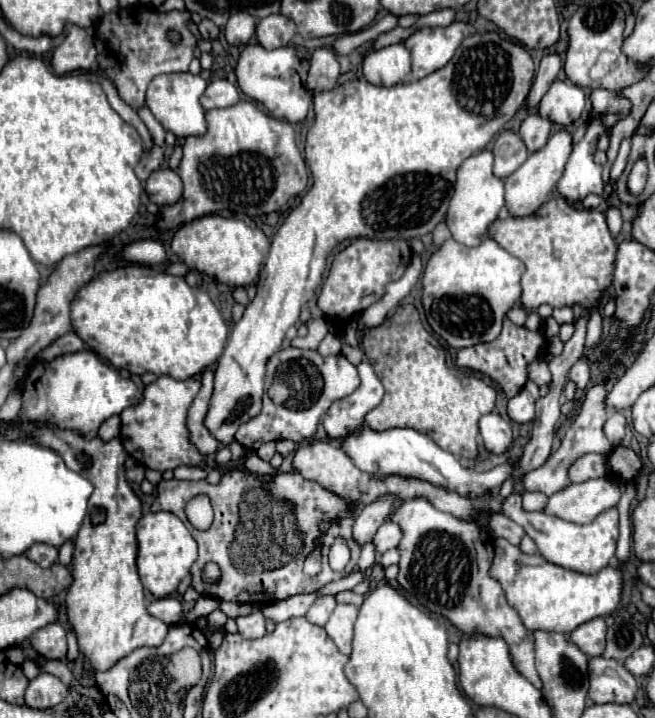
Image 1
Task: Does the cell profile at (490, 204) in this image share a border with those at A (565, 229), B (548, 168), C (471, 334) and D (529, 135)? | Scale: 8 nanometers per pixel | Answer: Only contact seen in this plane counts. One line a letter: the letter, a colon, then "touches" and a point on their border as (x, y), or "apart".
A: touches (489, 226)
B: touches (503, 193)
C: touches (467, 244)
D: apart

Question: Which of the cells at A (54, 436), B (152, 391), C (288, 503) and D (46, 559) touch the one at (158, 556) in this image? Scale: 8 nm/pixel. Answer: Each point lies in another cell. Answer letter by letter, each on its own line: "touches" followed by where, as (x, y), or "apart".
A: touches (136, 556)
B: apart
C: touches (186, 528)
D: apart

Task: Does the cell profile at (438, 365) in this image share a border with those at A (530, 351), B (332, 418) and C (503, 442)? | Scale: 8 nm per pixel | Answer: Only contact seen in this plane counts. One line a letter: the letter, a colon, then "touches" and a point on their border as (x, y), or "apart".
A: touches (465, 370)
B: touches (382, 386)
C: touches (478, 423)

